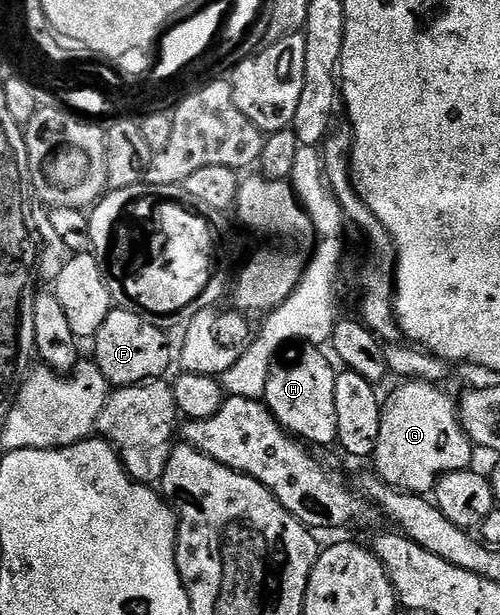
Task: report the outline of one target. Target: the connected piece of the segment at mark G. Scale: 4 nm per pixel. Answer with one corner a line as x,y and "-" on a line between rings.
404,380
381,401
381,431
373,454
374,472
404,493
427,495
440,477
472,468
473,442
459,422
456,398
438,384

